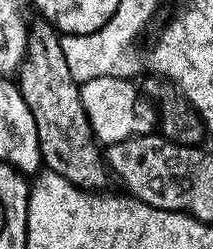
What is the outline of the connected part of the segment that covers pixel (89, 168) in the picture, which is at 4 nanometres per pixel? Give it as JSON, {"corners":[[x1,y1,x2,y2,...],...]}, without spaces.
{"corners":[[41,18,31,19,26,34,26,57,16,73,20,94,36,122,39,150,45,169,60,174,77,188,101,191,108,180,105,155,94,139,94,131,84,114,80,84,72,78,64,58,62,36,53,24]]}

